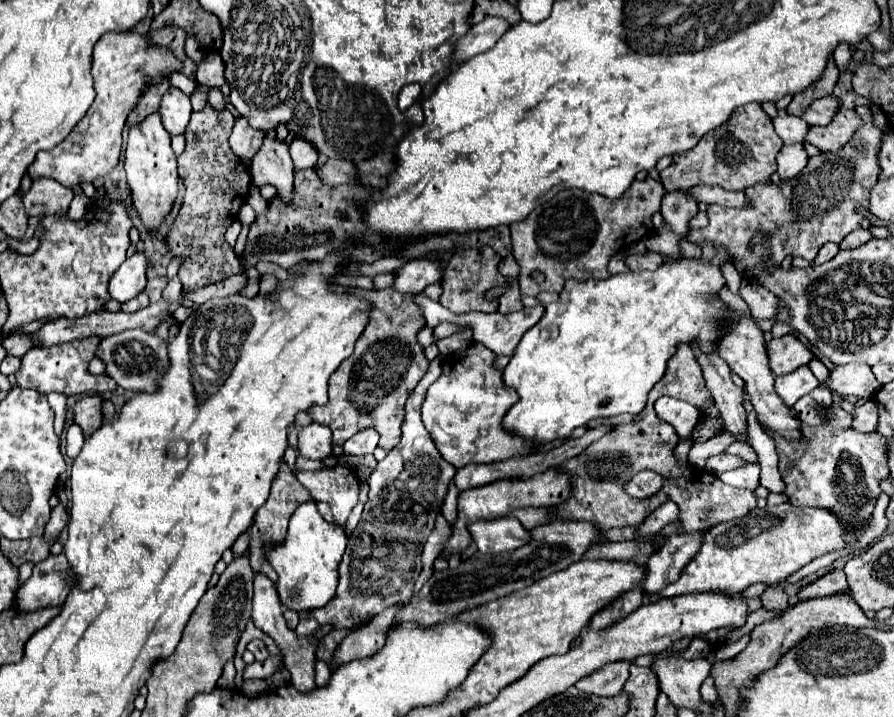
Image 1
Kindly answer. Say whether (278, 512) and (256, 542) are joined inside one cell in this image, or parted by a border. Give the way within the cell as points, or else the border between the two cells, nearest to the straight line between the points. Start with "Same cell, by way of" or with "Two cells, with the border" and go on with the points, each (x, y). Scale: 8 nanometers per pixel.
Same cell, by way of (272, 531)

